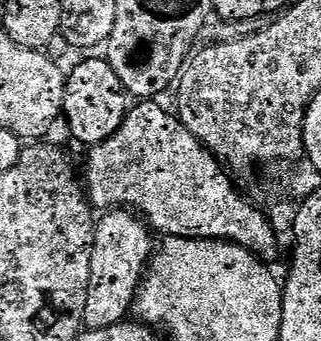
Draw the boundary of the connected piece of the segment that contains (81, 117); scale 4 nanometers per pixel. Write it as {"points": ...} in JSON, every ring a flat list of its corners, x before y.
{"points":[[106,58,83,60,67,76,67,89,63,99,62,119,72,134,85,146,105,142,125,122,129,109,129,97,121,78]]}

